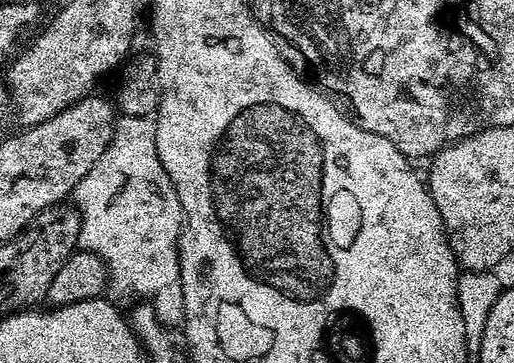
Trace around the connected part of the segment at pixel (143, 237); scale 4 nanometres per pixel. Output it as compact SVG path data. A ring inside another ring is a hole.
M119 115L114 122L114 139L100 154L96 166L80 178L72 193L73 207L81 217L78 243L106 263L108 292L129 302L146 301L155 308L160 323L174 330L185 321L184 290L180 282L178 241L182 239L184 217L180 198L172 186L172 178L164 170L156 150L156 126L148 116Z

